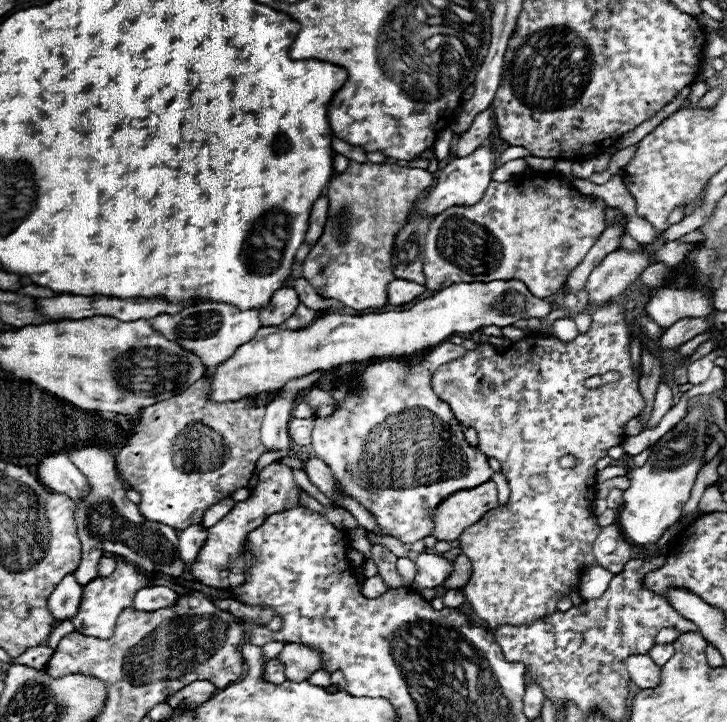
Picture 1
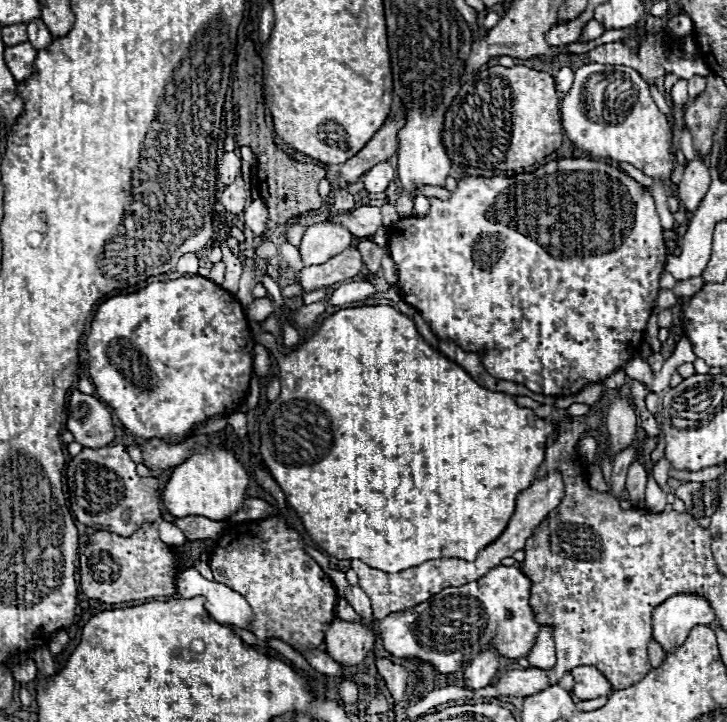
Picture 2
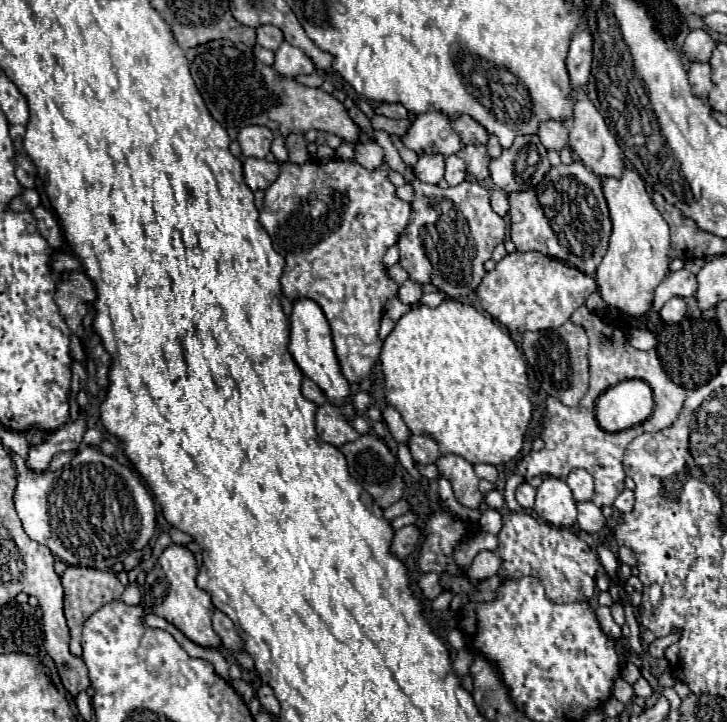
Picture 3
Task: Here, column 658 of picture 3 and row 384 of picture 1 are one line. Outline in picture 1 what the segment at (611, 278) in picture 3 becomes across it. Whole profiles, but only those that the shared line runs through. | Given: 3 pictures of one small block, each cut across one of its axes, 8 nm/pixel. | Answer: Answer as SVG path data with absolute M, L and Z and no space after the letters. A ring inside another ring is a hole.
M520 280L460 282L452 284L432 298L424 298L404 312L380 312L366 316L346 316L340 312L322 312L308 328L280 330L262 326L256 336L240 346L232 358L218 366L212 382L212 400L234 402L260 392L274 392L288 378L302 378L316 370L330 370L346 362L364 362L370 358L412 358L438 346L454 332L474 332L482 326L510 326L518 320L546 318L552 304L534 296Z

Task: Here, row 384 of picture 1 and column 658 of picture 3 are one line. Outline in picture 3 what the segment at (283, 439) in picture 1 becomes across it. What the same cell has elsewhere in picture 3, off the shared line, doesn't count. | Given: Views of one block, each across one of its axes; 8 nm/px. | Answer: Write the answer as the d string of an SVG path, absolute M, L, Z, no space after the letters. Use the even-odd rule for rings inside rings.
M686 268L678 270L678 272L670 272L666 276L666 280L662 280L662 284L658 284L656 288L656 294L654 294L654 308L660 310L662 304L674 296L680 296L680 298L688 298L688 296L694 296L696 294L696 288L698 288L698 282L696 282L696 276L692 272L688 272Z

